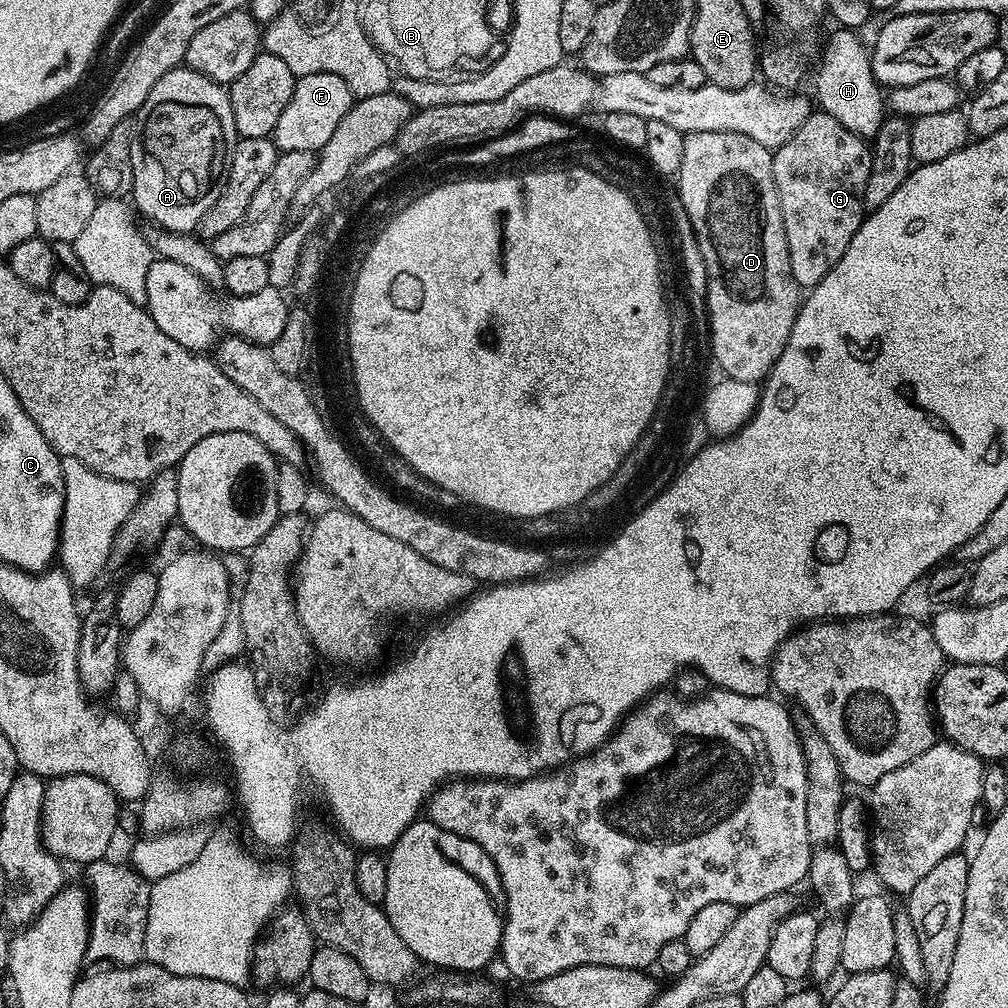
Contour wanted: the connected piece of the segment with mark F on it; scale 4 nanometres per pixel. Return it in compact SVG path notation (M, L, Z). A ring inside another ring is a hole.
M306 74L297 79L294 94L290 102L286 102L286 110L278 117L278 126L274 126L270 139L276 143L280 152L306 150L316 154L326 142L330 142L330 134L338 127L338 122L346 118L351 110L354 97L350 86L338 78L338 74Z

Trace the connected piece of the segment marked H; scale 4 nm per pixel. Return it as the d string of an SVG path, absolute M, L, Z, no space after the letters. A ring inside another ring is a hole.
M837 27L835 31L829 34L824 44L824 53L820 56L820 65L816 68L815 103L819 111L842 122L846 130L871 138L886 118L886 96L872 73L869 45L864 45L851 28Z

